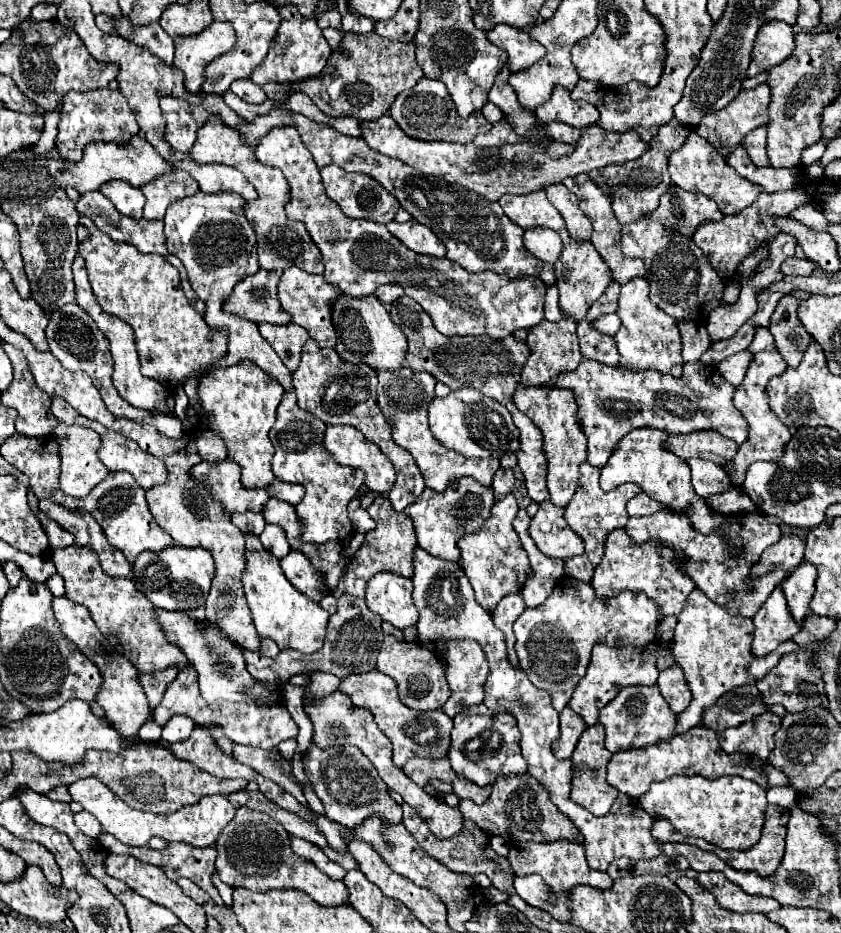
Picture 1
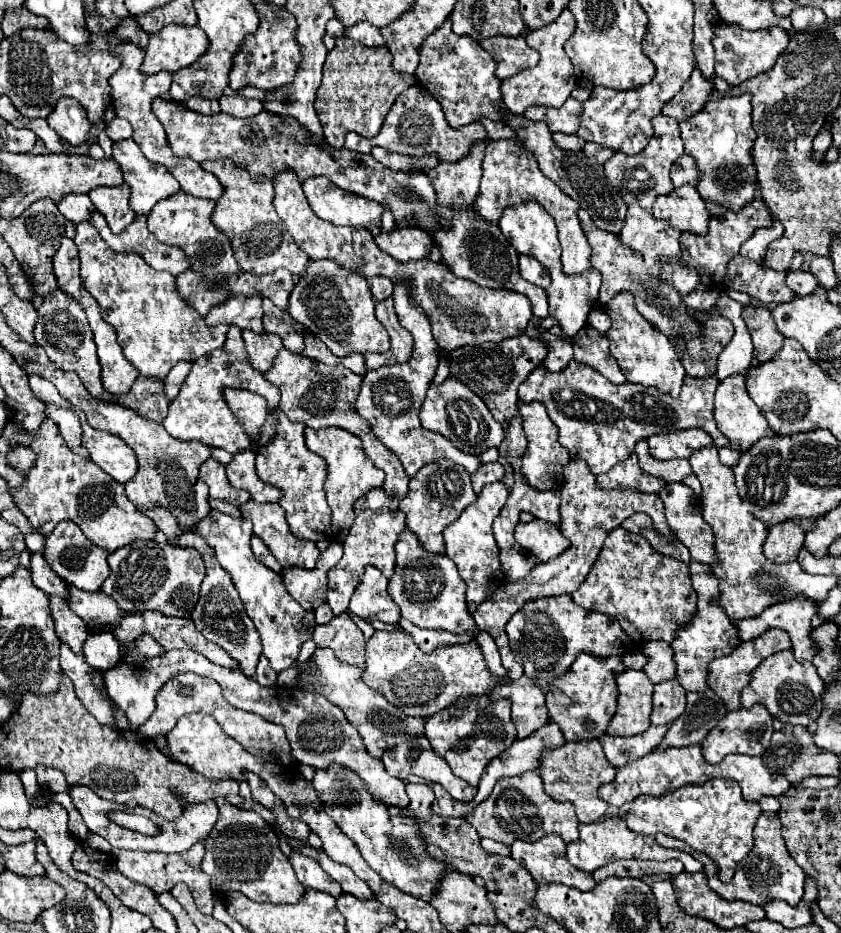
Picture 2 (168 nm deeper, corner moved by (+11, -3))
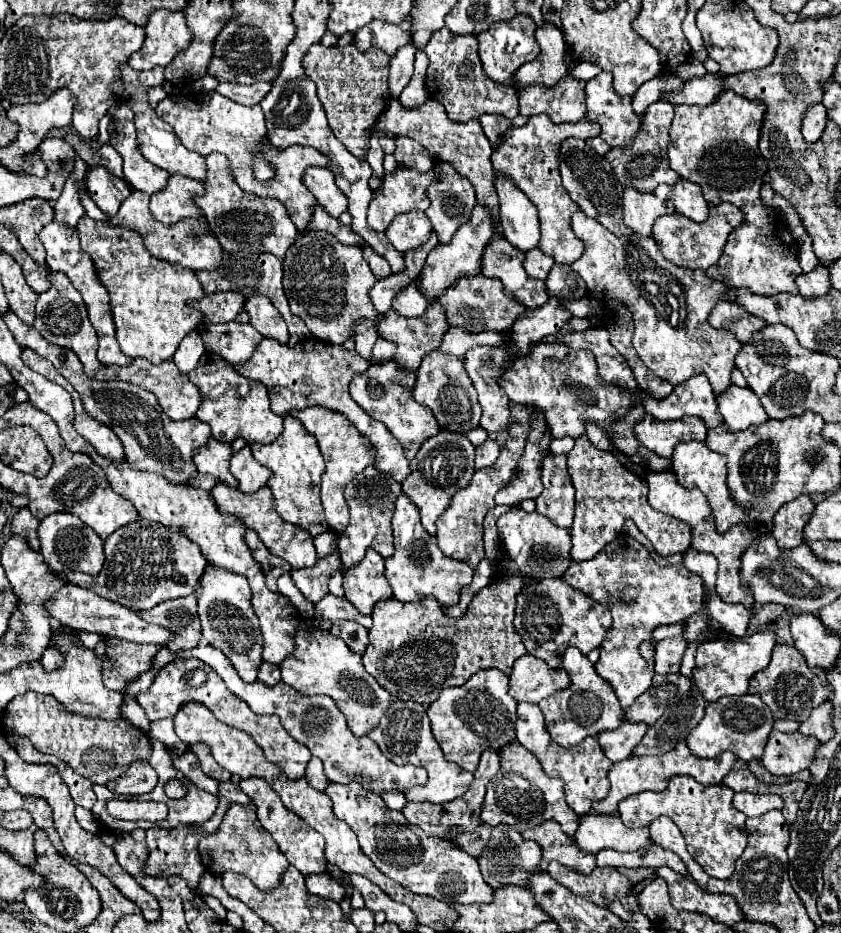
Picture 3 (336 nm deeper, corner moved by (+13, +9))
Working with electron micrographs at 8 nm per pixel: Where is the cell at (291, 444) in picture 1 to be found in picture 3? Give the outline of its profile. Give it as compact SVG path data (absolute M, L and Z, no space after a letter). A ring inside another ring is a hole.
M285 415L283 419L285 419L283 433L269 445L253 443L251 451L257 463L273 471L273 477L271 481L267 481L267 485L273 491L275 509L281 515L281 519L299 525L301 529L309 531L311 537L317 537L329 529L327 521L323 519L323 503L319 497L319 483L321 483L321 473L325 471L325 461L315 437L311 437L295 417Z

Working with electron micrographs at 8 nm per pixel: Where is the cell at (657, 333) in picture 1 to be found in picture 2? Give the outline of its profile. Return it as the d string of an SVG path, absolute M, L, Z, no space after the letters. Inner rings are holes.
M629 293L615 295L605 305L605 313L611 317L613 323L611 329L607 331L607 339L611 343L611 355L617 359L627 381L645 387L657 387L661 393L677 397L685 377L681 359L675 353L673 345L669 345L669 339L665 339L665 335L657 335L657 331L653 331L653 327L649 327L649 323L641 319L641 313L635 309L633 295Z

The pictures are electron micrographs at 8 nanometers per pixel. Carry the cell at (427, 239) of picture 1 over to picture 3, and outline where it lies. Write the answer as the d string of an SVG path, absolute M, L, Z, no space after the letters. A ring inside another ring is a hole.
M411 211L411 213L397 215L391 221L391 225L385 229L385 235L397 251L405 253L409 249L415 249L415 247L427 243L431 231L433 231L433 227L431 227L431 221L427 219L427 215L421 211Z

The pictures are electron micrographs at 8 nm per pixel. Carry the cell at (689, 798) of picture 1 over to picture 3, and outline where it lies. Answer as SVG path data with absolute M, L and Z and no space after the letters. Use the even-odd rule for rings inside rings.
M675 775L665 791L643 791L639 795L629 795L619 803L619 817L631 829L647 827L659 815L667 815L671 821L675 821L685 837L687 851L711 877L727 879L733 875L735 861L741 857L747 845L747 815L733 807L733 791L727 785L719 783L703 787L693 777Z

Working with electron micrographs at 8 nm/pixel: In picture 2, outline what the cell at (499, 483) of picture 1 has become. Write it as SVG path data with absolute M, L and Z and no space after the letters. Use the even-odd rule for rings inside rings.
M485 463L481 465L473 475L471 475L471 483L473 483L473 491L479 493L485 485L493 483L493 481L501 481L503 479L503 465L501 463Z

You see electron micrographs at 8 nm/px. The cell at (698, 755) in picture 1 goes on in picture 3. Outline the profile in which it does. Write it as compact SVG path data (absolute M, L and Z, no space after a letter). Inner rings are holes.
M677 743L671 751L667 751L667 755L659 755L659 757L635 757L635 755L631 755L629 759L619 761L619 763L613 765L613 769L607 775L609 781L611 781L609 795L605 799L597 801L593 805L593 809L597 813L615 813L617 811L617 803L621 799L625 799L627 795L641 793L641 791L663 791L665 785L669 783L669 779L673 775L691 775L691 777L695 777L703 785L719 783L733 769L733 765L737 763L737 759L739 757L733 755L733 753L729 753L729 751L723 751L715 759L703 759L703 757L693 755L691 749L685 743Z

